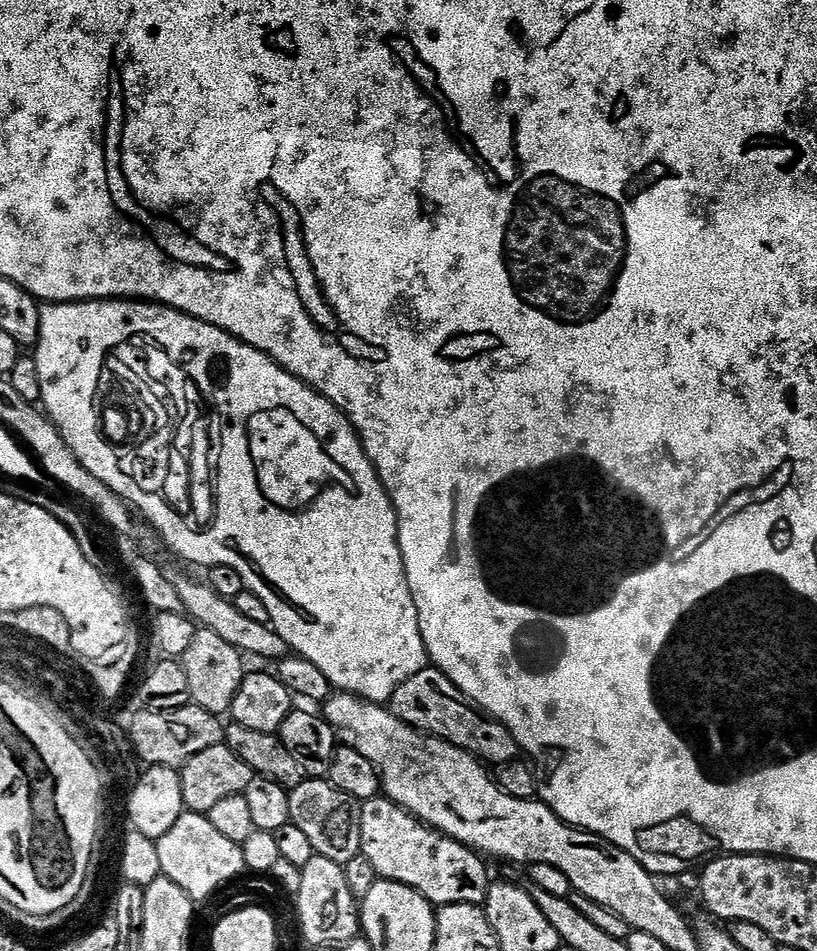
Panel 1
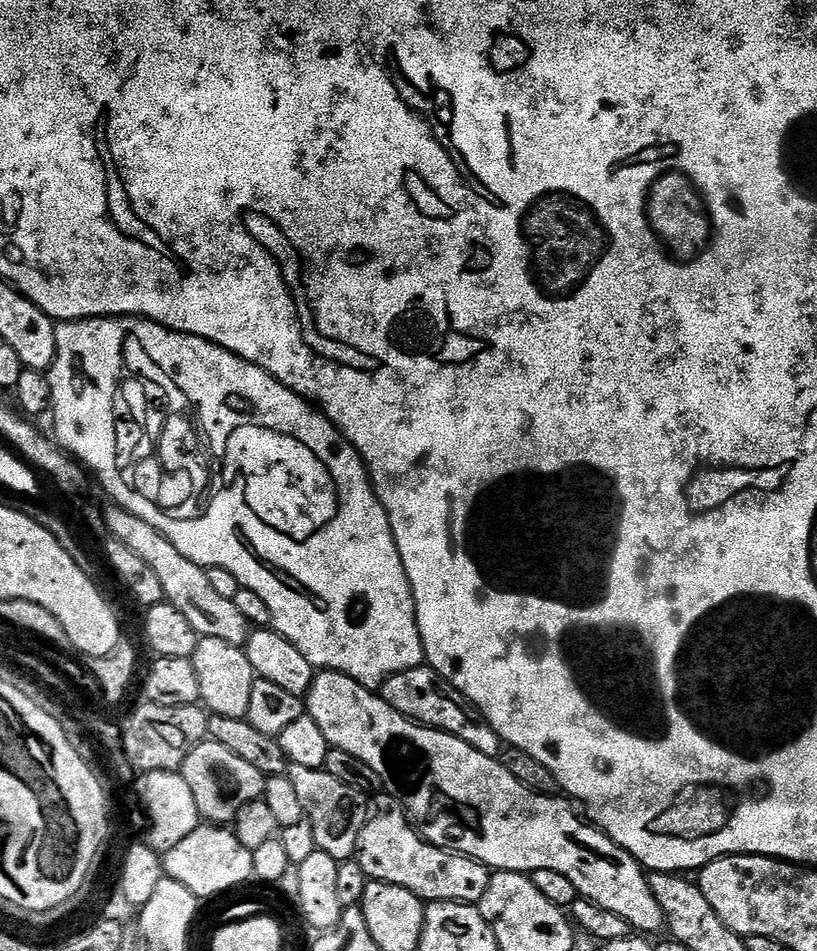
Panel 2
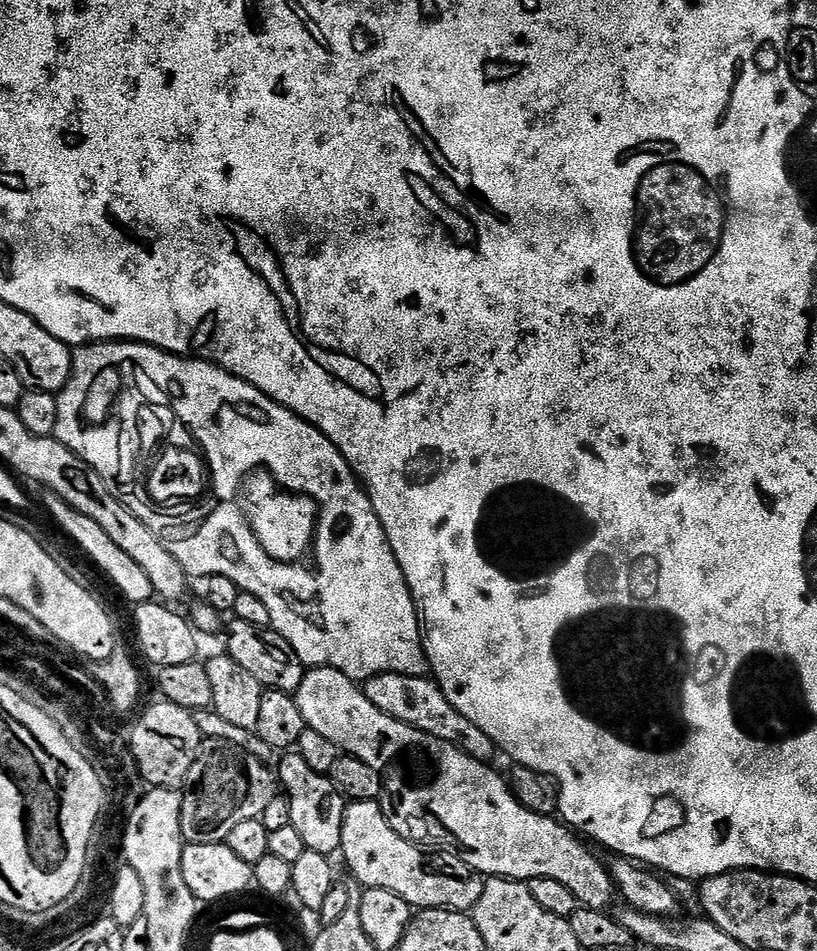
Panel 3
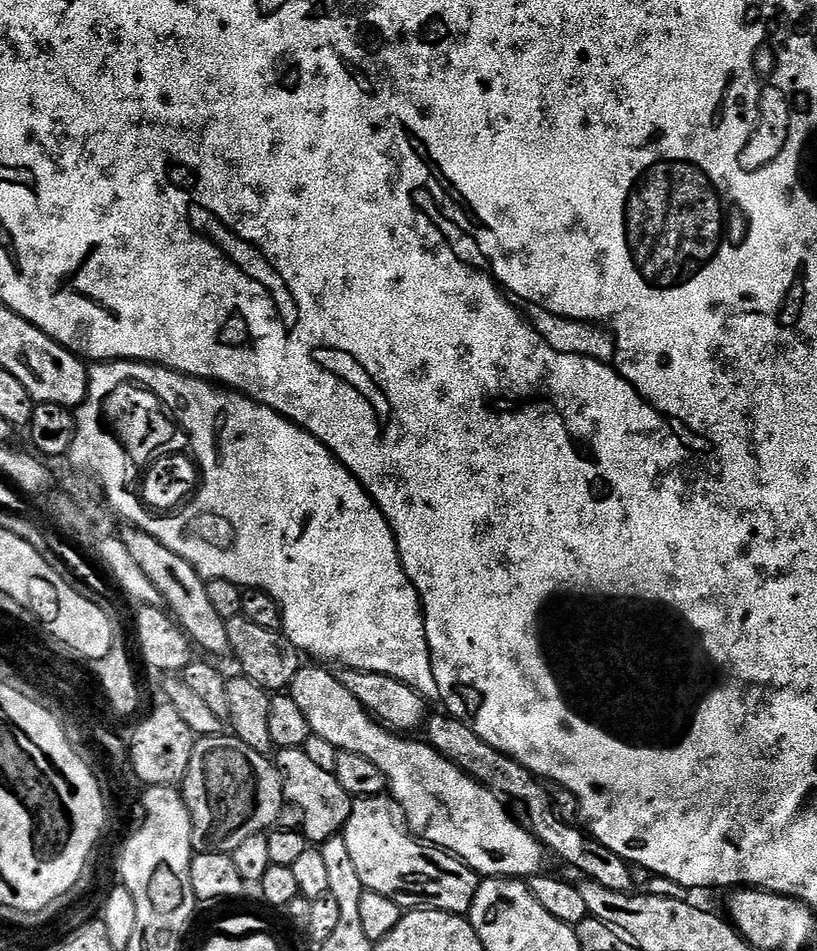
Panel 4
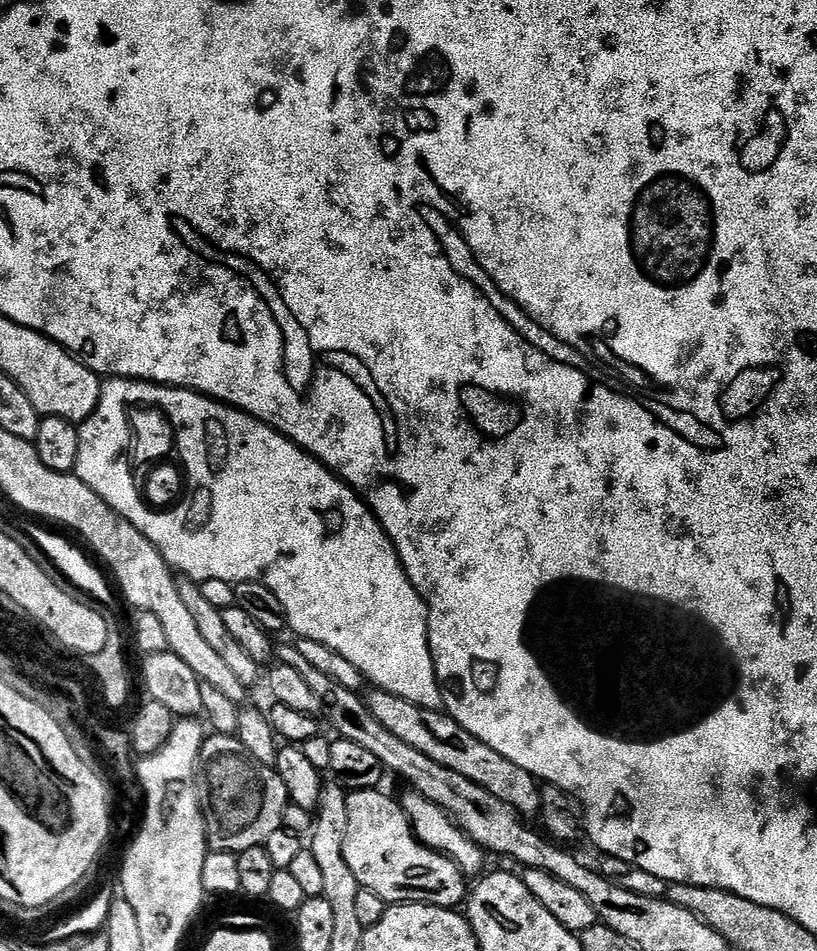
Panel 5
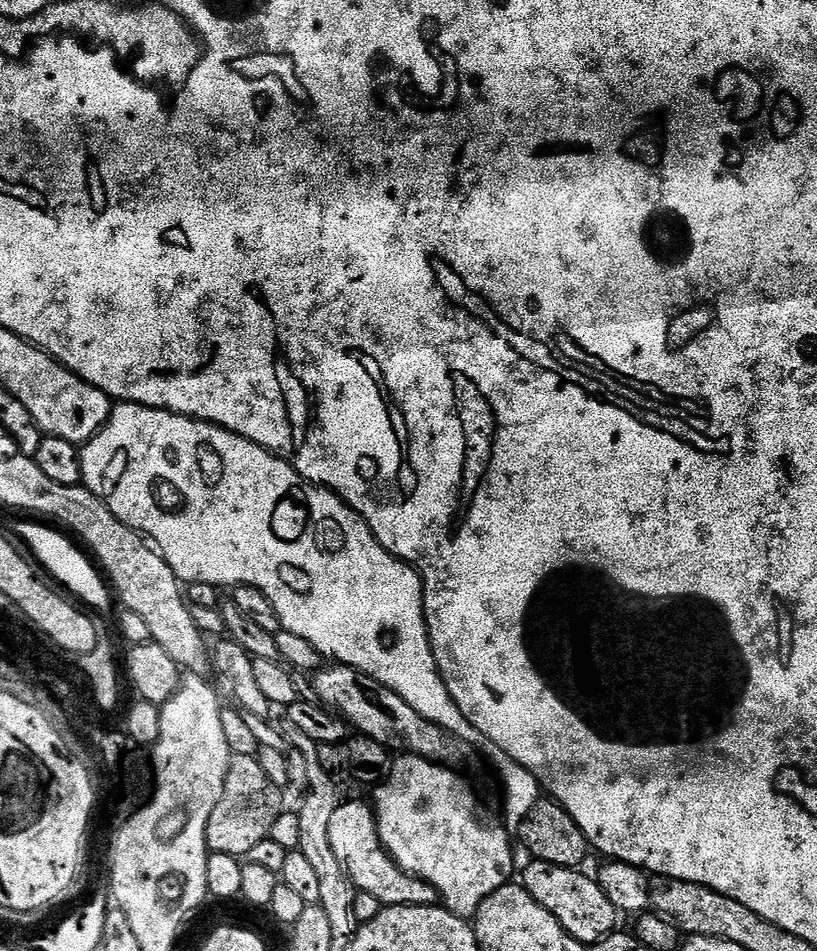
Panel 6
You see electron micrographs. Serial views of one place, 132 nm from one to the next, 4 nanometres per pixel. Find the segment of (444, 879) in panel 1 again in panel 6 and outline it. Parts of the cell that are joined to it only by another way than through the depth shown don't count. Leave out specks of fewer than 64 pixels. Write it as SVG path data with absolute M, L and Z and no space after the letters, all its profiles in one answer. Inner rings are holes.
M345 799L339 803L329 824L330 846L344 867L344 872L352 879L353 888L374 894L382 906L389 908L427 908L437 903L436 891L417 876L403 872L380 840L380 831L376 828L376 813L360 800Z

